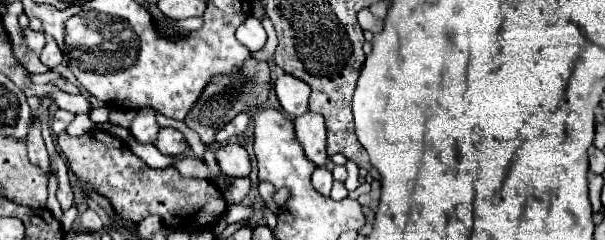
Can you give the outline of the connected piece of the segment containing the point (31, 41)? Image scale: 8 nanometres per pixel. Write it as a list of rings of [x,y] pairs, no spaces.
[[[24,28],[24,34],[26,34],[26,44],[28,44],[28,48],[32,48],[32,50],[36,50],[36,52],[40,52],[40,50],[44,48],[46,38],[44,38],[42,32],[26,32],[26,28]]]

